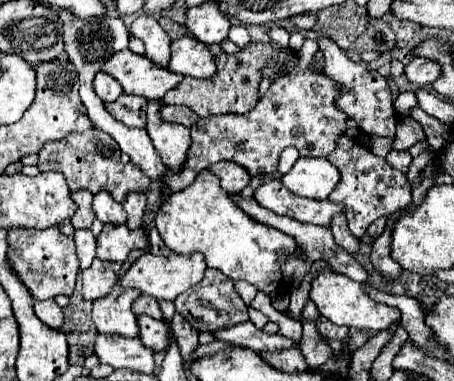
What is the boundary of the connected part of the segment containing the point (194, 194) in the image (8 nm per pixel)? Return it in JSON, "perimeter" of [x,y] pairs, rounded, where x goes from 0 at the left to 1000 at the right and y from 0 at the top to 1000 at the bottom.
{"perimeter":[[[447,446],[407,499],[377,509],[341,583],[359,635],[385,667],[421,672],[438,661],[452,672],[460,703],[478,703],[513,735],[540,735],[584,772],[601,772],[619,756],[619,698],[610,698],[610,688],[619,688],[628,667],[645,667],[645,646],[654,646],[632,614],[535,562],[509,509],[487,493],[482,467],[460,446]]]}

